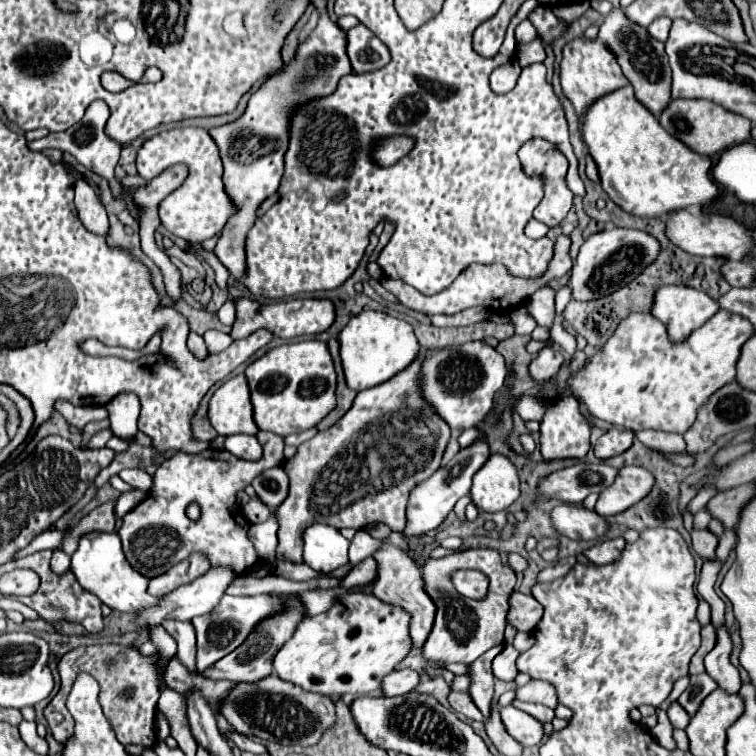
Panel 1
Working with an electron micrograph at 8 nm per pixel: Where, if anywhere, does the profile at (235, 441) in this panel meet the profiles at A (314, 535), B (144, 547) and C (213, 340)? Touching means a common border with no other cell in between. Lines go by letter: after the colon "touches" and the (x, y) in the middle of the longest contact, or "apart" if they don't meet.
A: apart
B: touches (247, 460)
C: apart

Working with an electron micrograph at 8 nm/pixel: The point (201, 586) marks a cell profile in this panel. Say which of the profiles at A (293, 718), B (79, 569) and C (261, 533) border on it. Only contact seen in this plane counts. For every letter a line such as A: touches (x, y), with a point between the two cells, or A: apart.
A: apart
B: touches (152, 608)
C: apart

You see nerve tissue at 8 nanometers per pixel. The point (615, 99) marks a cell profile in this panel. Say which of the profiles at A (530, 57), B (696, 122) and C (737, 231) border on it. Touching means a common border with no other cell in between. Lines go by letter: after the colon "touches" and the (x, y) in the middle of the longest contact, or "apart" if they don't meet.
A: apart
B: touches (680, 141)
C: touches (675, 211)

